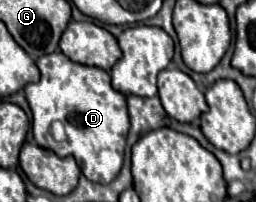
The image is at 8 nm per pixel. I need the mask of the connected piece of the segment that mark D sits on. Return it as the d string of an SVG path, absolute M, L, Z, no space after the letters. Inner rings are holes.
M62 52L40 56L36 64L42 76L38 82L24 88L32 110L32 134L36 144L40 148L52 150L60 158L74 156L88 180L100 184L112 182L122 168L126 136L130 130L126 96L112 88L110 74L106 70L76 64ZM56 120L66 128L64 142L56 142L50 134L50 126Z

